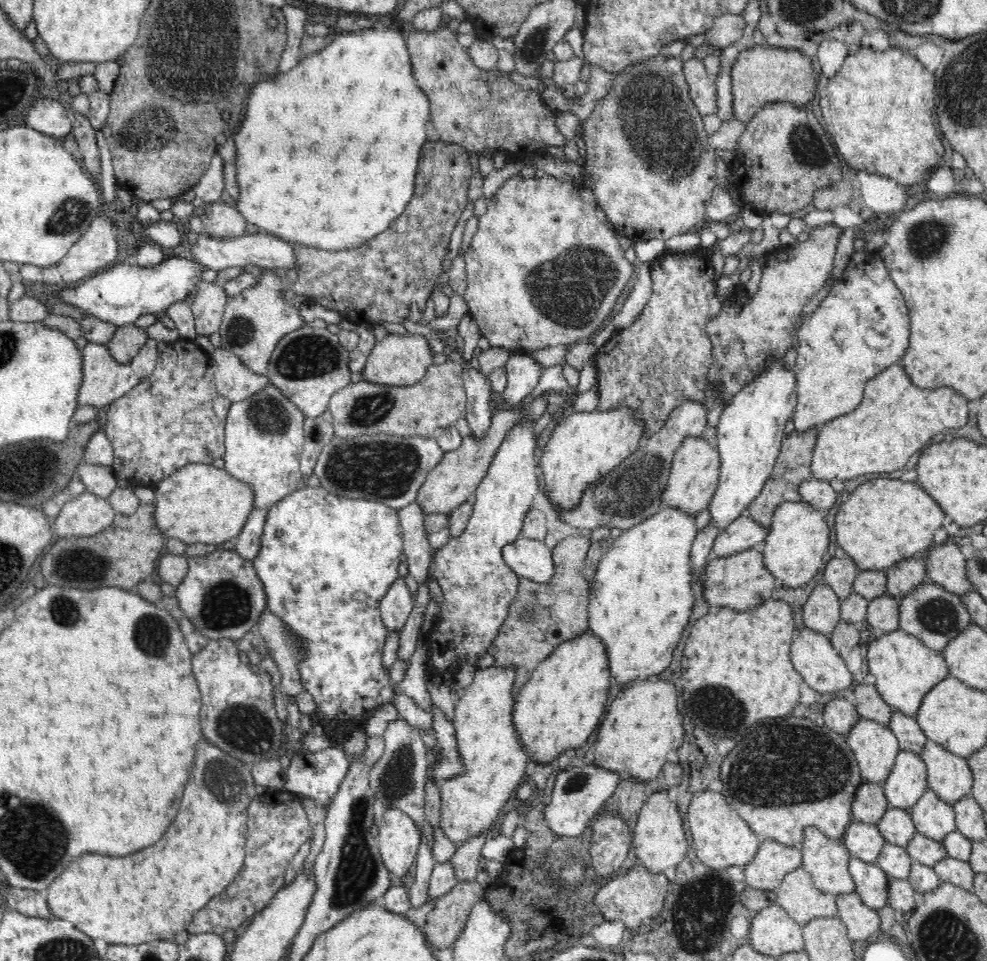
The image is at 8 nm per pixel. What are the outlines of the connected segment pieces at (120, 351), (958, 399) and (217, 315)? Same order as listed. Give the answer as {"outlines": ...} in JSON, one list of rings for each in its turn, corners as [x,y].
{"outlines":[[[[135,324],[118,327],[108,343],[112,357],[118,363],[127,363],[148,340],[146,329]]],[[[889,366],[868,380],[864,387],[861,403],[848,414],[819,427],[814,452],[812,452],[812,478],[829,482],[847,481],[865,474],[893,473],[901,470],[912,452],[927,447],[932,436],[950,428],[961,429],[968,422],[968,400],[964,400],[953,388],[940,390],[920,390],[914,388],[907,374],[900,366]]],[[[208,281],[197,284],[194,302],[190,303],[197,336],[209,337],[214,332],[219,332],[227,297],[221,285]]]]}

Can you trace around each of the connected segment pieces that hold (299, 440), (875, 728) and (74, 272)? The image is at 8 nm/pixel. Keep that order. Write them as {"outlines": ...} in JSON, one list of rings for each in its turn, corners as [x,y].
{"outlines":[[[[274,385],[257,392],[240,402],[233,402],[224,423],[224,468],[232,478],[253,490],[254,509],[268,509],[298,488],[303,474],[300,460],[304,450],[303,412],[290,402]]],[[[861,717],[845,736],[864,782],[882,784],[901,751],[898,739],[886,725]]],[[[94,217],[88,228],[76,240],[76,244],[68,250],[67,256],[49,267],[37,267],[32,264],[20,265],[19,278],[25,282],[32,280],[60,284],[58,286],[66,286],[71,282],[76,282],[76,280],[82,280],[82,278],[87,279],[94,272],[98,272],[100,268],[115,264],[119,254],[119,246],[116,241],[114,234],[112,234],[112,224],[104,218]]]]}

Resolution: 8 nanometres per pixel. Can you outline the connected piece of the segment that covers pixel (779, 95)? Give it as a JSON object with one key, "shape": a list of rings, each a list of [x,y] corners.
{"shape":[[[754,45],[742,51],[732,65],[732,113],[734,118],[746,124],[752,117],[756,116],[766,104],[776,102],[790,102],[794,105],[809,107],[810,102],[815,98],[815,93],[820,90],[822,79],[814,70],[813,63],[808,55],[792,49],[782,49],[779,47],[769,47],[764,45]]]}

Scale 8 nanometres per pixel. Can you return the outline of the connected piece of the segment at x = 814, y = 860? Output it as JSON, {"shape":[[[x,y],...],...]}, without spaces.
{"shape":[[[805,828],[801,847],[801,867],[811,876],[815,887],[829,895],[855,891],[848,870],[851,856],[842,840],[828,838],[821,830]]]}

